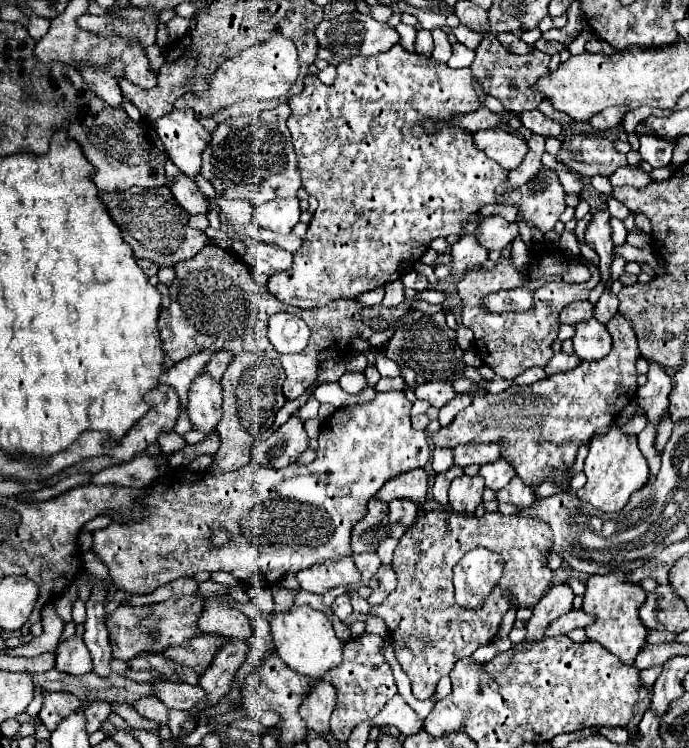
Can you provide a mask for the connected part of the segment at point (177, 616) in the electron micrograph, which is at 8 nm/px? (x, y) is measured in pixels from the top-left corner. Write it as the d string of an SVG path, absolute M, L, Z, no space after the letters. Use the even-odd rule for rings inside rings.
M200 594L170 598L166 602L158 602L158 604L150 604L150 606L120 604L112 614L106 616L106 626L110 632L114 658L128 662L144 652L160 654L160 652L168 650L170 646L186 646L186 642L190 638L204 634L198 628L200 616L202 616L202 596Z

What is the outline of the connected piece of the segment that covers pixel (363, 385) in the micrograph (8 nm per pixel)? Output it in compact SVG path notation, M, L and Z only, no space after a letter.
M346 372L346 374L338 380L338 384L340 384L342 390L348 392L348 394L360 394L362 390L368 388L368 380L366 380L366 376L364 376L362 372Z

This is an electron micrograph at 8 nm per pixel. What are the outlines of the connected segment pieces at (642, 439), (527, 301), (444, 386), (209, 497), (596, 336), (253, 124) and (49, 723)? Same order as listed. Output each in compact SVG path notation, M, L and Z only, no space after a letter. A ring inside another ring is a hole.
M646 426L646 428L638 434L638 444L640 444L640 450L642 450L642 454L648 458L648 464L650 464L648 484L654 482L654 478L658 476L660 464L662 464L662 460L660 460L660 452L656 450L654 442L656 442L656 432L654 432L652 426Z
M526 282L524 286L510 288L510 290L500 290L482 300L484 310L490 312L504 312L504 310L530 310L532 308L532 292L534 286L532 282Z
M426 382L416 386L416 398L426 400L432 408L440 410L446 402L454 398L454 388L450 382Z
M376 392L372 402L338 408L326 420L326 428L322 424L316 460L308 466L290 464L274 470L248 462L240 470L214 476L208 472L192 474L186 468L168 470L152 486L146 518L134 526L112 520L108 528L94 532L92 550L106 564L116 588L132 594L148 594L176 578L214 570L230 572L238 580L260 576L268 582L278 582L288 572L300 572L312 564L346 556L352 552L350 530L366 514L368 500L386 480L400 472L422 468L430 460L428 436L412 428L410 408L412 402L406 400L404 392ZM218 526L224 526L232 536L224 548L208 544L210 532Z
M596 318L580 322L574 326L576 334L572 338L574 352L582 360L598 360L604 358L612 348L612 336L608 334L606 326Z
M280 104L274 110L224 120L212 132L210 144L202 152L200 174L214 186L216 196L226 200L248 200L252 206L274 198L294 198L300 190L296 154L290 142L286 120L290 106Z
M44 692L42 698L44 698L44 704L38 718L44 722L44 726L50 732L56 730L62 718L72 714L76 706L80 706L80 700L74 694L66 694L66 692Z

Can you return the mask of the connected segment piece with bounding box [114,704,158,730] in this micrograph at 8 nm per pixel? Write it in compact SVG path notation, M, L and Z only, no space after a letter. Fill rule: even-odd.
M114 704L114 712L120 714L132 728L144 730L144 728L156 728L156 726L158 726L156 722L152 722L152 720L148 720L148 718L142 718L134 708L128 708L126 704L124 704L124 706L122 706L122 704Z

